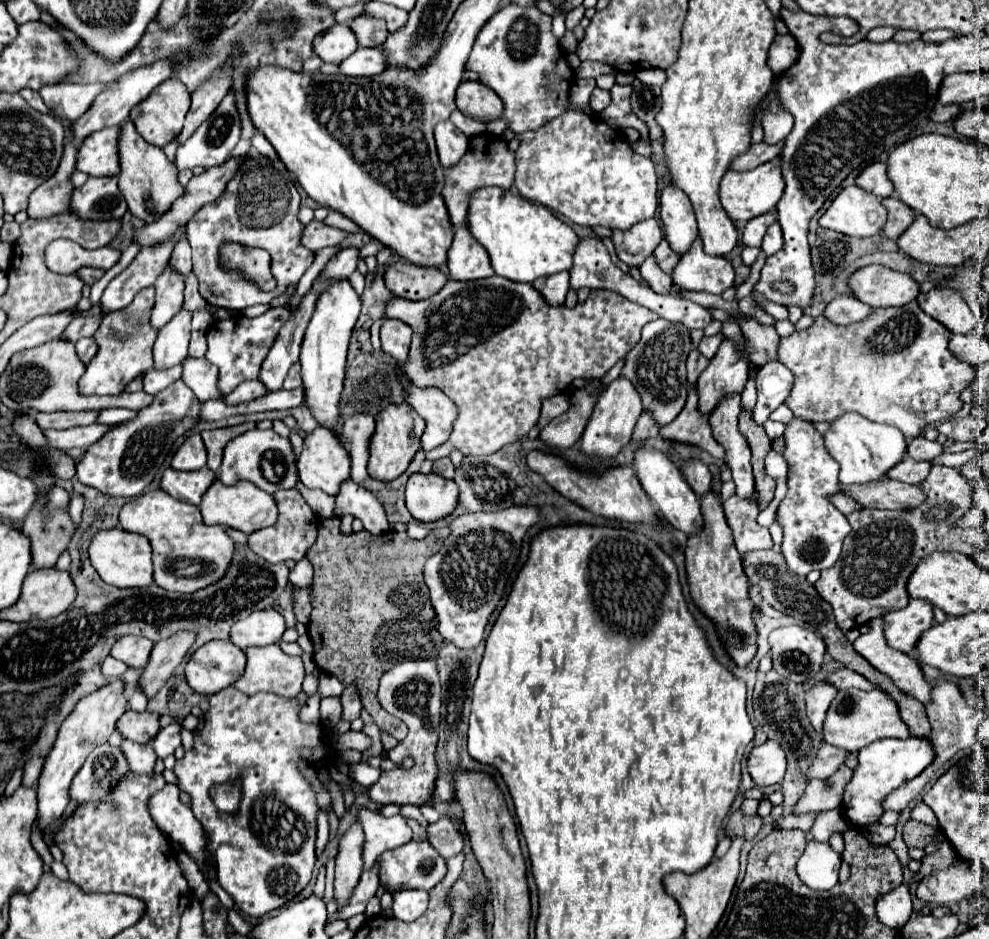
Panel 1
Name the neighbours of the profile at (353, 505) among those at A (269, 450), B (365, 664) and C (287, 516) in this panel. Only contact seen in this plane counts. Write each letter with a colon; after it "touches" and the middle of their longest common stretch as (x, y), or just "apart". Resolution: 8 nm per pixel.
A: apart
B: touches (374, 535)
C: apart

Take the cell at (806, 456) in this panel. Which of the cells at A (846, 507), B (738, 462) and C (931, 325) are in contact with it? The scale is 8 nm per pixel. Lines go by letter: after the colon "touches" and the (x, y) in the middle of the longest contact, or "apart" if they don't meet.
A: touches (835, 505)
B: apart
C: touches (803, 419)

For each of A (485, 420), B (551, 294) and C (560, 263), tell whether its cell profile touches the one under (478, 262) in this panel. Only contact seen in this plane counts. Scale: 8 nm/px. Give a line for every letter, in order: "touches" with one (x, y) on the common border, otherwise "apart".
A: touches (473, 279)
B: apart
C: touches (481, 245)

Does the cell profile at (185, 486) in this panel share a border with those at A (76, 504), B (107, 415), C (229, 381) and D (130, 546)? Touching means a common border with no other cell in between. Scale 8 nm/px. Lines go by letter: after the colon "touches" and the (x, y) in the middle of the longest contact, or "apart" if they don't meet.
A: apart
B: apart
C: apart
D: apart

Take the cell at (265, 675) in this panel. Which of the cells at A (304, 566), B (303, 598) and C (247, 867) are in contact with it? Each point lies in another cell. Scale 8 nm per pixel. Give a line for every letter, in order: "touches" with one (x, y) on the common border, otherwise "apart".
A: apart
B: apart
C: touches (265, 692)

